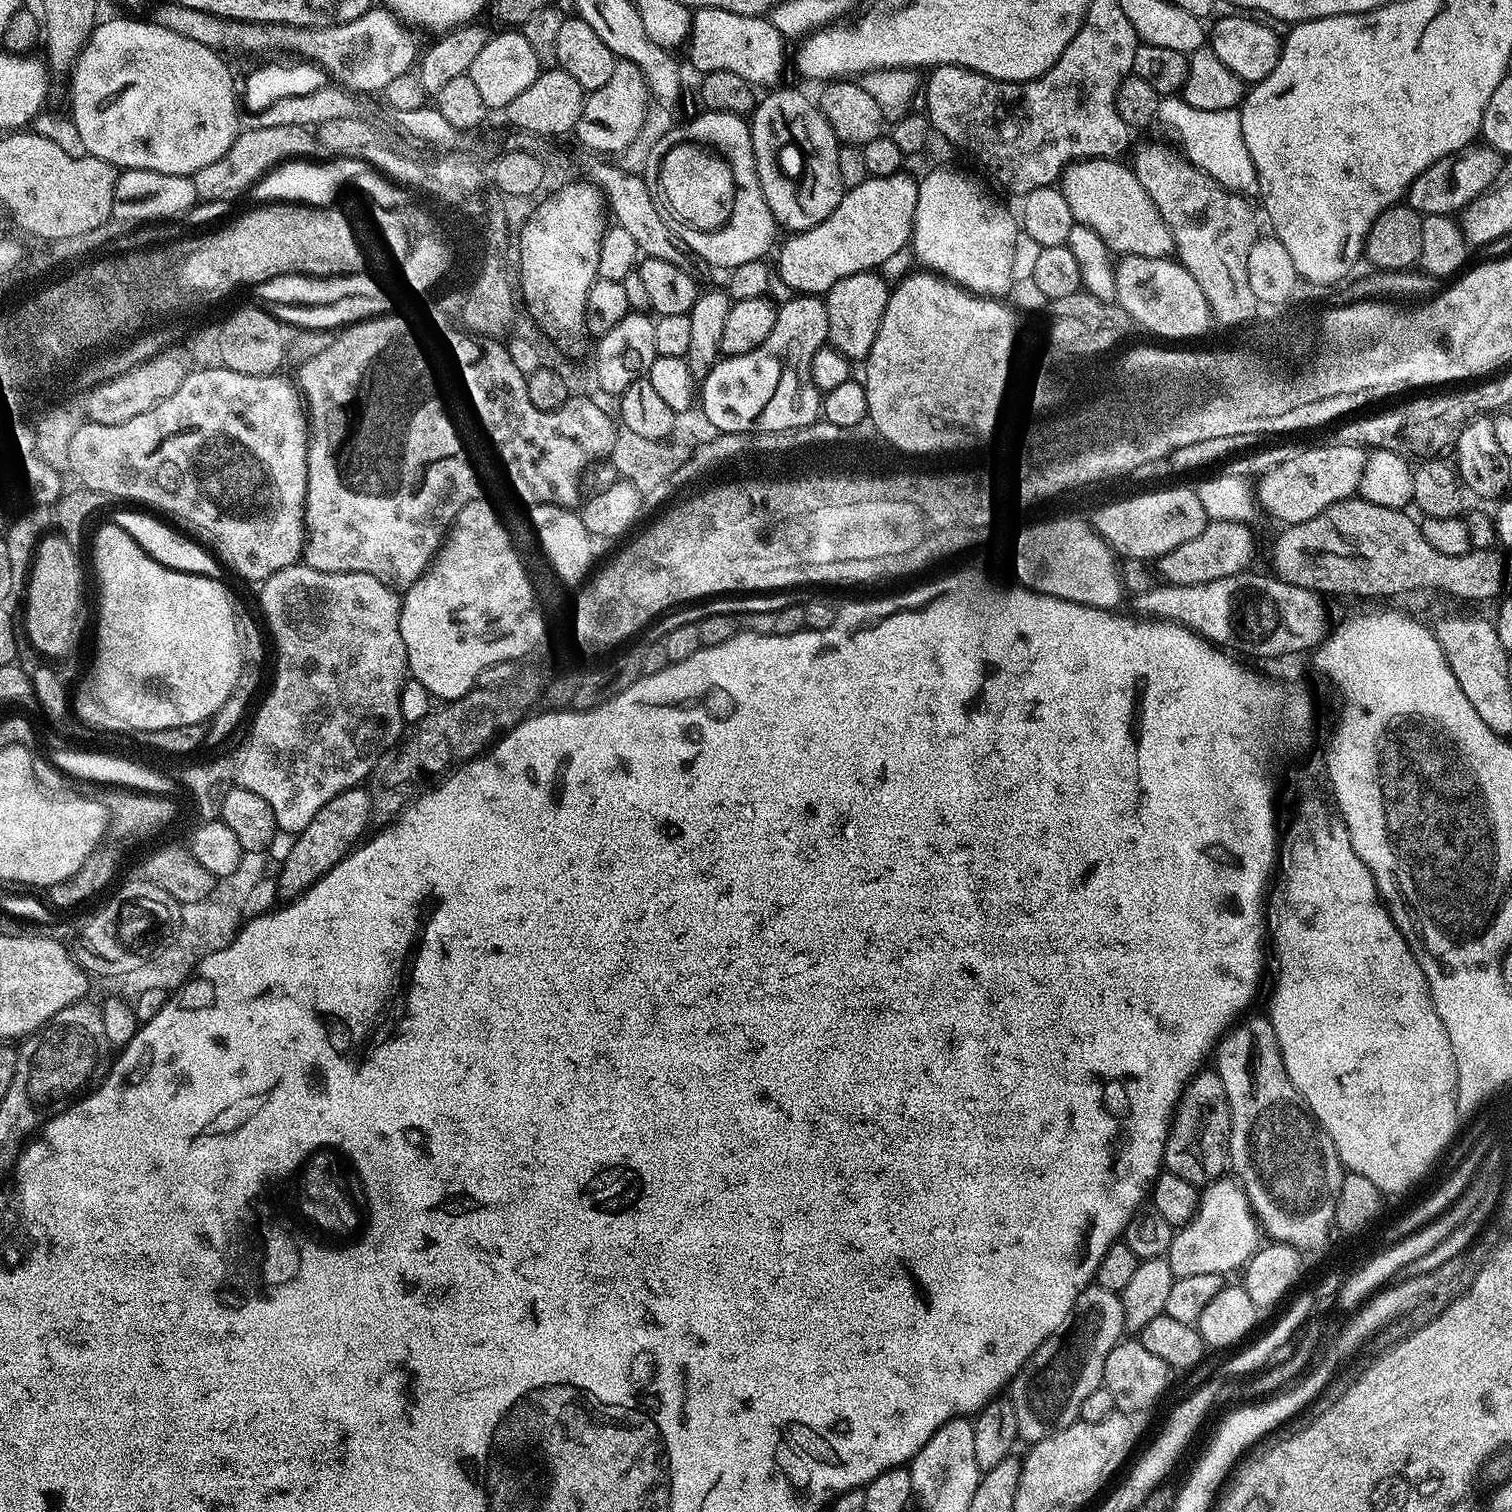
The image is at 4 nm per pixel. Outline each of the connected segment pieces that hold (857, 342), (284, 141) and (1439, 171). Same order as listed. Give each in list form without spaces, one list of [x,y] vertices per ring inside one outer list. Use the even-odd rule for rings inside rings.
[[[874,270],[854,273],[838,280],[824,298],[827,306],[831,345],[854,362],[867,359],[869,351],[876,341],[890,292],[889,281]]]
[[[262,126],[261,128],[249,128],[237,135],[236,141],[218,158],[218,162],[210,162],[210,166],[202,166],[193,176],[194,190],[201,201],[204,200],[236,200],[240,195],[251,190],[273,168],[284,161],[295,161],[297,158],[311,157],[312,151],[317,151],[318,143],[315,135],[309,129],[302,126]]]
[[[1487,146],[1476,147],[1465,149],[1453,162],[1450,158],[1436,160],[1424,170],[1405,193],[1407,207],[1423,216],[1452,216],[1484,194],[1495,183],[1494,176],[1500,170],[1502,158]]]

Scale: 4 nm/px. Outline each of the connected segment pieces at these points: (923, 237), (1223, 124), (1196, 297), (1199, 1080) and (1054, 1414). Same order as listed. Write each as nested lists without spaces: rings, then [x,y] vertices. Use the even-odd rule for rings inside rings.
[[[936,168],[933,172],[925,174],[924,178],[919,181],[917,190],[917,210],[916,218],[913,222],[911,232],[910,245],[916,252],[916,260],[923,265],[925,269],[931,270],[939,275],[947,277],[948,280],[953,280],[955,284],[959,284],[962,288],[967,288],[969,292],[974,292],[982,296],[990,296],[993,298],[1007,297],[1007,292],[1014,287],[1012,278],[1012,263],[1014,262],[1014,246],[1016,245],[1016,237],[1018,235],[1018,220],[1011,216],[998,201],[992,196],[984,196],[984,192],[971,180],[968,176],[963,176],[960,172],[955,172],[952,168]]]
[[[1179,95],[1166,96],[1160,101],[1161,121],[1165,120],[1176,131],[1186,159],[1196,168],[1201,168],[1210,178],[1214,178],[1222,187],[1245,198],[1252,198],[1259,193],[1260,183],[1246,150],[1242,138],[1242,118],[1236,108],[1226,110],[1198,110],[1190,106]]]
[[[1123,257],[1116,264],[1116,300],[1146,331],[1165,336],[1168,342],[1190,342],[1186,340],[1202,335],[1214,324],[1214,313],[1202,286],[1172,258]]]
[[[1201,1070],[1188,1081],[1176,1111],[1172,1114],[1172,1125],[1168,1127],[1168,1141],[1164,1147],[1163,1167],[1169,1172],[1186,1178],[1186,1182],[1207,1186],[1221,1179],[1229,1167],[1228,1139],[1232,1129],[1230,1106],[1226,1098],[1226,1086],[1214,1070]]]
[[[1095,1282],[1080,1291],[1068,1316],[1068,1323],[1052,1336],[1047,1336],[1042,1346],[1034,1350],[1034,1354],[1024,1363],[1020,1373],[1012,1379],[1010,1399],[1014,1406],[1014,1418],[1018,1418],[1018,1434],[1021,1441],[1035,1442],[1053,1436],[1058,1430],[1075,1424],[1080,1419],[1083,1400],[1092,1391],[1102,1387],[1106,1358],[1110,1358],[1110,1350],[1114,1350],[1114,1346],[1120,1343],[1125,1332],[1124,1302],[1117,1293],[1106,1290]]]

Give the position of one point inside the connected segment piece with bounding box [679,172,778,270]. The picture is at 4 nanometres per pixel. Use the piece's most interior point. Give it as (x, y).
(748, 235)

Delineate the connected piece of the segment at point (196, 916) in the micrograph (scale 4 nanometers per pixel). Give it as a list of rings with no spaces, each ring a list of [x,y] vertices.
[[[243,853],[236,871],[221,877],[215,890],[206,898],[181,907],[179,930],[167,947],[156,952],[150,960],[125,969],[126,972],[119,980],[114,976],[94,976],[89,981],[87,997],[102,1002],[107,995],[117,992],[126,998],[135,998],[147,990],[166,989],[170,992],[180,987],[195,971],[200,958],[208,956],[214,950],[224,949],[233,941],[245,922],[273,907],[273,900],[278,894],[272,877],[275,870],[276,864],[267,853]]]

